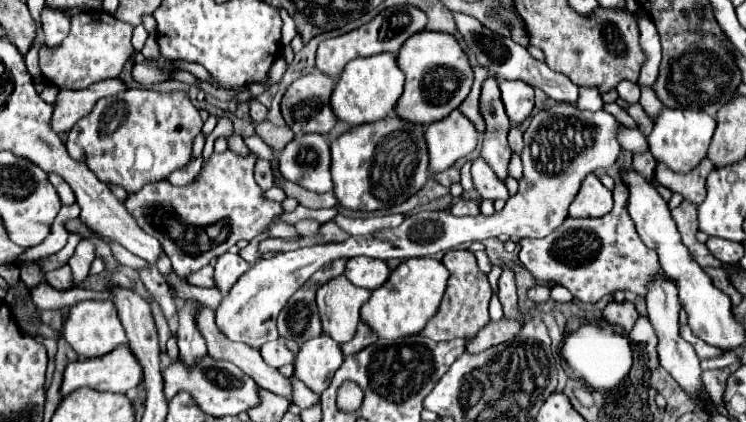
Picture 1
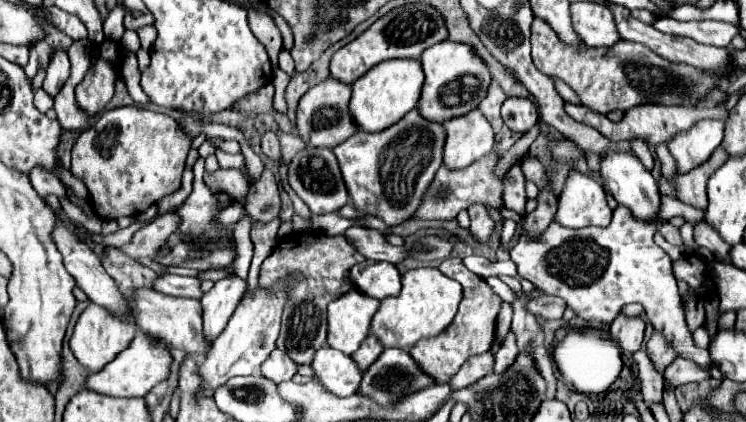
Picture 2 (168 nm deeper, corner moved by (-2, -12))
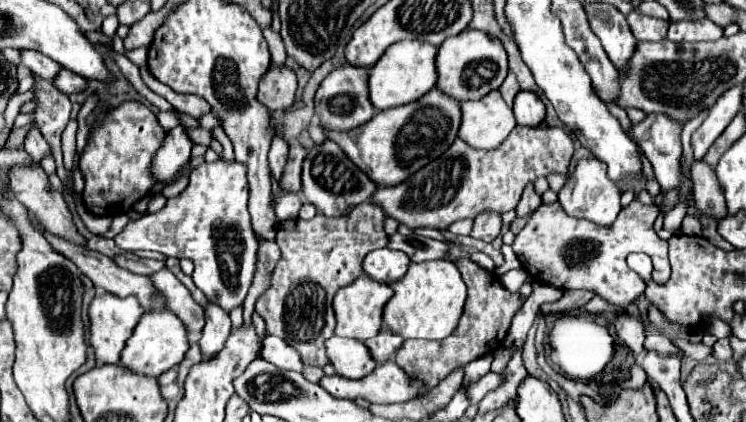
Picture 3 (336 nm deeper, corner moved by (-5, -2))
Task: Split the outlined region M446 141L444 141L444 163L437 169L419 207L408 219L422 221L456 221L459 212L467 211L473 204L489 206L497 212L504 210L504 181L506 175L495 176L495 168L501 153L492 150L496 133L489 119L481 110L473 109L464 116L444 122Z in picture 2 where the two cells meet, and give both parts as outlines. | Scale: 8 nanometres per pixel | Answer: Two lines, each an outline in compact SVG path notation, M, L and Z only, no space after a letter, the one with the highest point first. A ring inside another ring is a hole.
M481 110L444 122L444 163L448 168L463 169L492 150L496 133Z
M491 150L474 164L456 170L448 168L443 163L437 169L427 192L419 203L419 207L408 219L440 222L456 221L459 212L467 211L469 206L473 206L473 204L483 204L483 206L489 206L497 212L504 210L503 190L506 175L495 176L495 168L501 160L501 155L497 150Z

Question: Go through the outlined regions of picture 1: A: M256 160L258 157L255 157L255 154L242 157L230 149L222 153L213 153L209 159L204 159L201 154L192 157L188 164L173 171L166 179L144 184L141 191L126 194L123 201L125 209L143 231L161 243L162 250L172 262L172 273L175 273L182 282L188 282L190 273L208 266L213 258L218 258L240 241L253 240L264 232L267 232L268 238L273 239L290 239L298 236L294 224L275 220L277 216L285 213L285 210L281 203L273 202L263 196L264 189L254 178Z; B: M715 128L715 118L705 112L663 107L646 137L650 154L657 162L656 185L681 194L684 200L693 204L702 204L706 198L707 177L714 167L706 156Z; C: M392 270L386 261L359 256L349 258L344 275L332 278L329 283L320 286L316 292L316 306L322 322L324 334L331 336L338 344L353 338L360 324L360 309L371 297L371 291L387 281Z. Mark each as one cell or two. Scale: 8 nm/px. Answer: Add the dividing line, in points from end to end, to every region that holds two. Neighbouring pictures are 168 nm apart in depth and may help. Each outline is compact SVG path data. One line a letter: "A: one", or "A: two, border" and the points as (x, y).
A: two, border (204, 159), (197, 175), (188, 183), (175, 185), (168, 179), (165, 179)
B: two, border (705, 156), (695, 167), (684, 173), (674, 171), (663, 163), (657, 163)
C: two, border (344, 274), (355, 285), (370, 291)

